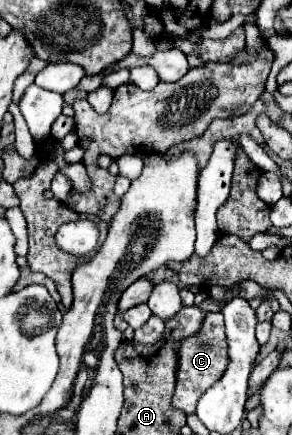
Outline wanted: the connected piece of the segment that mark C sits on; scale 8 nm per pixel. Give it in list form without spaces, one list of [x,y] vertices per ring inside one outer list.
[[[207,313],[201,331],[197,335],[181,341],[173,407],[185,411],[187,415],[195,413],[199,397],[223,375],[227,365],[229,365],[229,357],[227,357],[227,339],[225,339],[225,329],[223,329],[223,315],[221,313]]]

